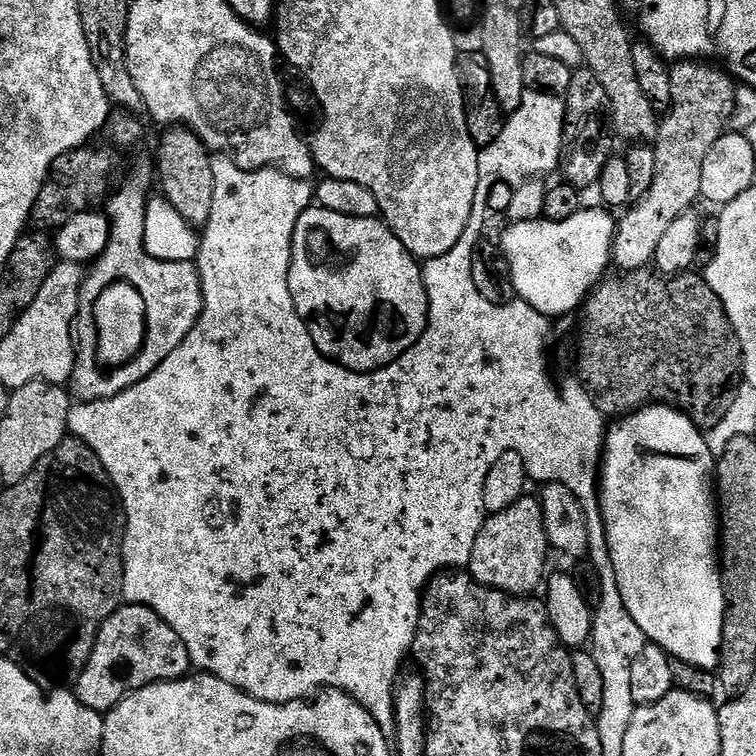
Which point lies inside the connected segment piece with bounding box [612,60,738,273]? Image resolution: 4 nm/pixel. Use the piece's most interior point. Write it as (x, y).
(702, 97)

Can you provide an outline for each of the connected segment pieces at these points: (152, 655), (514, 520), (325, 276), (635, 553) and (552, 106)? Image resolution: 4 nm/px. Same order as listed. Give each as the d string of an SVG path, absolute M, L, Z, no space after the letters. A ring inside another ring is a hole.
M125 603L100 627L94 650L74 685L74 695L82 706L107 714L131 692L161 684L164 680L182 680L189 675L192 659L178 634L153 608Z
M526 494L510 510L493 512L485 519L474 542L467 571L487 588L496 588L510 596L527 597L546 580L544 567L548 564L550 545L546 538L544 510L535 495Z
M319 206L307 208L298 218L296 223L296 243L292 246L292 265L288 281L290 282L290 294L294 298L294 306L298 314L304 319L304 325L308 327L308 333L314 338L314 346L323 356L336 361L343 368L349 368L352 372L377 372L387 364L392 364L406 350L410 350L422 338L422 334L428 325L428 287L424 284L424 274L416 257L410 255L406 246L397 236L388 229L388 225L380 218L350 218L346 214L334 214L334 210L326 210Z
M653 404L631 413L607 429L604 441L604 455L600 466L600 509L606 526L606 538L610 558L614 562L614 574L618 574L618 590L622 590L622 602L630 610L630 618L638 622L645 641L654 643L667 652L673 660L681 660L695 668L719 669L720 643L724 637L724 577L722 560L718 553L720 547L720 517L718 515L718 496L714 491L714 473L717 457L713 456L705 440L705 433L685 412L670 408L666 404Z
M525 91L522 106L505 119L504 129L492 145L480 149L478 190L487 194L496 184L519 186L543 177L543 172L560 168L560 151L564 145L565 101L558 96Z

